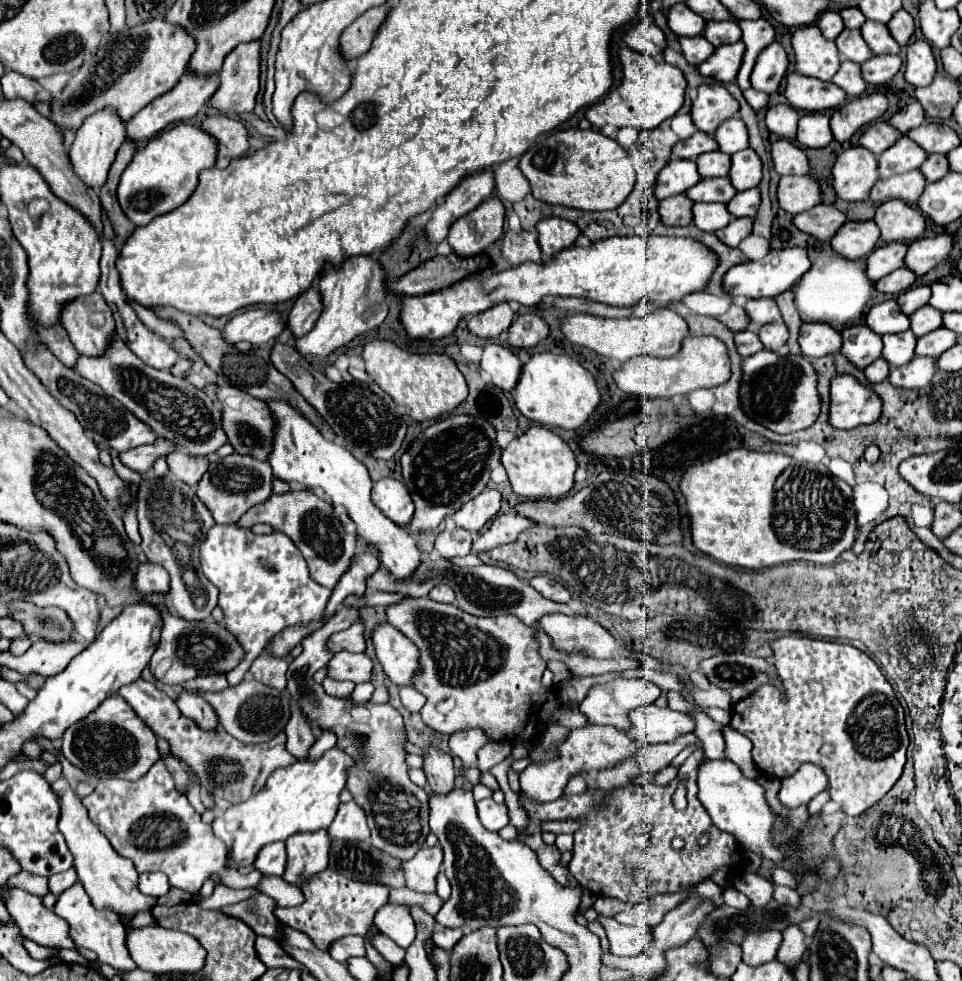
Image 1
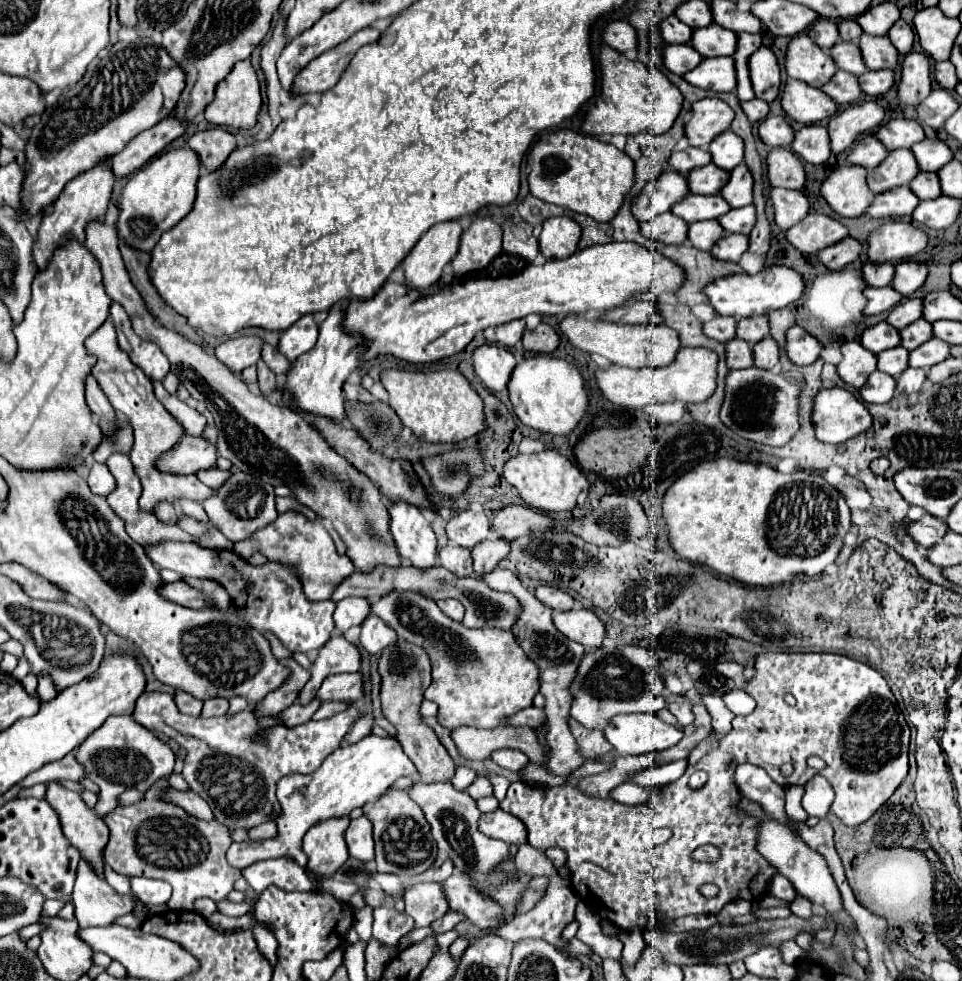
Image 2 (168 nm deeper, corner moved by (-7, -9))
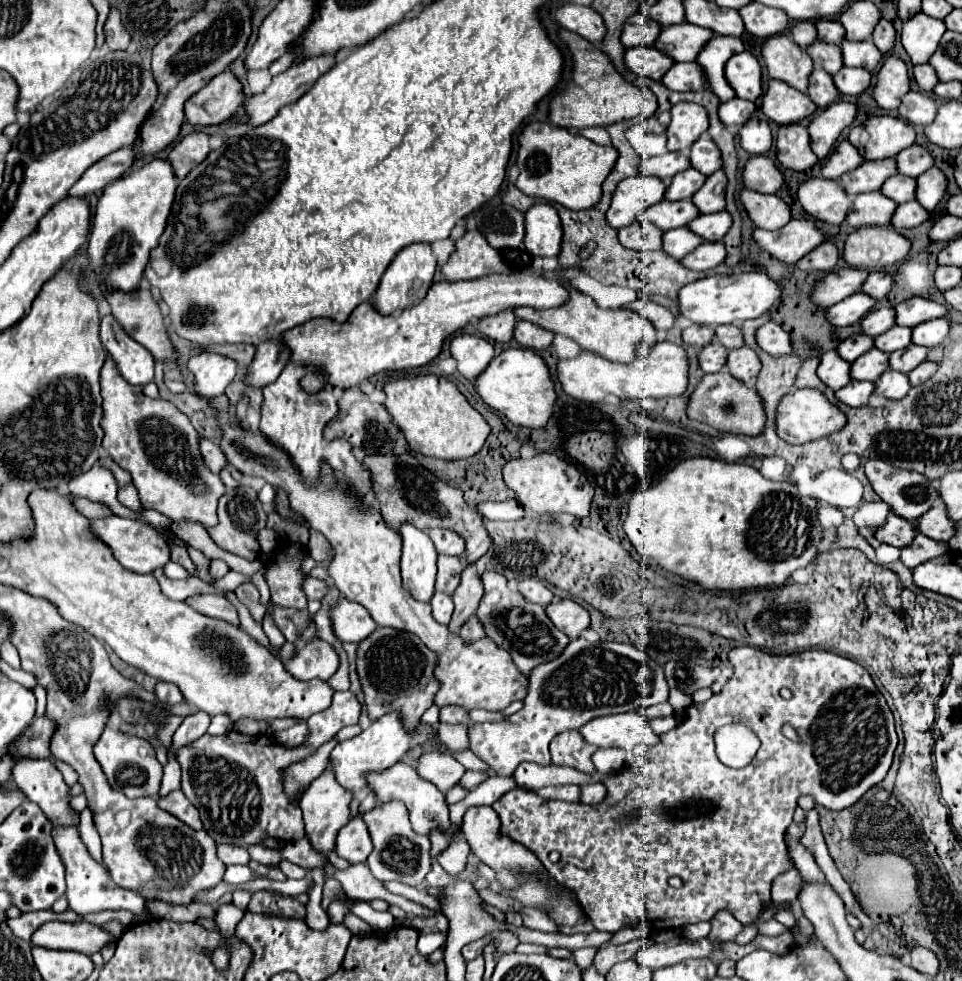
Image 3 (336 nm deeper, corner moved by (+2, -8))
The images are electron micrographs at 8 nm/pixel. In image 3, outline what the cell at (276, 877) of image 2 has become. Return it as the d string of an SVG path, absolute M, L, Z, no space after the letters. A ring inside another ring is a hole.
M228 865L224 881L228 881L228 883L248 883L248 881L254 881L254 879L260 879L260 877L262 875L252 871L248 865Z

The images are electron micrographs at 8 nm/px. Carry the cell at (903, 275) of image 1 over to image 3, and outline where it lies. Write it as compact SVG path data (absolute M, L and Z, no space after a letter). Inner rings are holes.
M858 291L846 299L842 299L838 305L832 305L826 311L826 319L836 327L846 327L858 323L864 315L870 313L870 309L876 305L876 299L866 295L864 291Z

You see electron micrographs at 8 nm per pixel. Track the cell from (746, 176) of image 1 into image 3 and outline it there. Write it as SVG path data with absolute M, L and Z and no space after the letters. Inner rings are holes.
M720 169L718 173L712 173L700 191L694 193L692 201L698 205L700 213L718 213L726 209L726 173Z

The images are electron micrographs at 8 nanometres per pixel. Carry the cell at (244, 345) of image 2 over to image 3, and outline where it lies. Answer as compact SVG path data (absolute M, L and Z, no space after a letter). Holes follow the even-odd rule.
M198 353L188 361L188 369L194 373L198 393L206 397L222 395L226 385L234 379L238 363L220 353Z

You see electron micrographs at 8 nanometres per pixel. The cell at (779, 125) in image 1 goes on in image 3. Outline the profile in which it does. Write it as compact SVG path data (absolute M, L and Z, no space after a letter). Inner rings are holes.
M752 117L750 121L746 121L742 125L742 129L740 129L740 145L748 153L762 155L772 147L772 143L774 143L774 137L772 137L768 121Z

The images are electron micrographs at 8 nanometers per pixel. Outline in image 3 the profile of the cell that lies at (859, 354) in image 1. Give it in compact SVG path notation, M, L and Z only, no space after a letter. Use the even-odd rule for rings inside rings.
M836 349L826 351L826 353L820 357L818 377L820 377L828 387L832 387L834 391L838 391L838 389L846 387L846 385L852 381L852 377L850 377L850 363L848 363L846 359L842 359Z

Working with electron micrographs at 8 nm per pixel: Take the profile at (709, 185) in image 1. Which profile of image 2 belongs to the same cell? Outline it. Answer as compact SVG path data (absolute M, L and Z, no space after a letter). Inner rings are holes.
M687 194L683 202L677 202L677 206L671 208L671 214L683 218L687 224L699 222L699 220L717 220L719 216L727 214L731 208L723 198L719 196L695 196Z

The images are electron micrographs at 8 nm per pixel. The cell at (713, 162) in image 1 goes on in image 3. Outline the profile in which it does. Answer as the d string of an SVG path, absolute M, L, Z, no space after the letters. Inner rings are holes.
M690 167L690 169L686 169L686 171L672 177L672 181L666 189L666 199L668 201L690 199L704 185L704 181L706 181L706 177L698 169Z

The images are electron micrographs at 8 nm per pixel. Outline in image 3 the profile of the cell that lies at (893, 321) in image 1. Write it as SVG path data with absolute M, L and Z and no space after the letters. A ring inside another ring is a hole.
M864 333L860 335L852 335L848 339L844 339L840 345L838 345L838 353L846 359L846 361L856 361L860 355L864 355L866 351L870 351L874 347L874 337L868 337Z

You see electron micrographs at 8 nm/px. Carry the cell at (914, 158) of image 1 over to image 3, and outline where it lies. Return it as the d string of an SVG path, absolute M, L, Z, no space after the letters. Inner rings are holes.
M894 157L880 159L880 161L864 161L858 169L846 173L840 179L840 183L846 189L846 193L850 197L854 197L854 195L860 195L860 193L878 191L882 187L882 183L888 177L892 177L894 173L898 173Z

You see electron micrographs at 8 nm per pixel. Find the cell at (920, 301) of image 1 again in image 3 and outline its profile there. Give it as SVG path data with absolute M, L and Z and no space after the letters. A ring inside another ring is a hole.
M892 307L874 309L862 319L862 331L872 337L878 337L880 333L888 331L894 325L896 325L896 311Z

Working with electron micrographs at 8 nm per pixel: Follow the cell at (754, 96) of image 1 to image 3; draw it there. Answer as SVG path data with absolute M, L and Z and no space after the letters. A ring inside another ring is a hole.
M730 99L726 103L720 105L720 117L722 117L722 123L728 125L728 127L740 127L744 125L750 115L756 111L756 105L752 101L746 101L746 99Z

